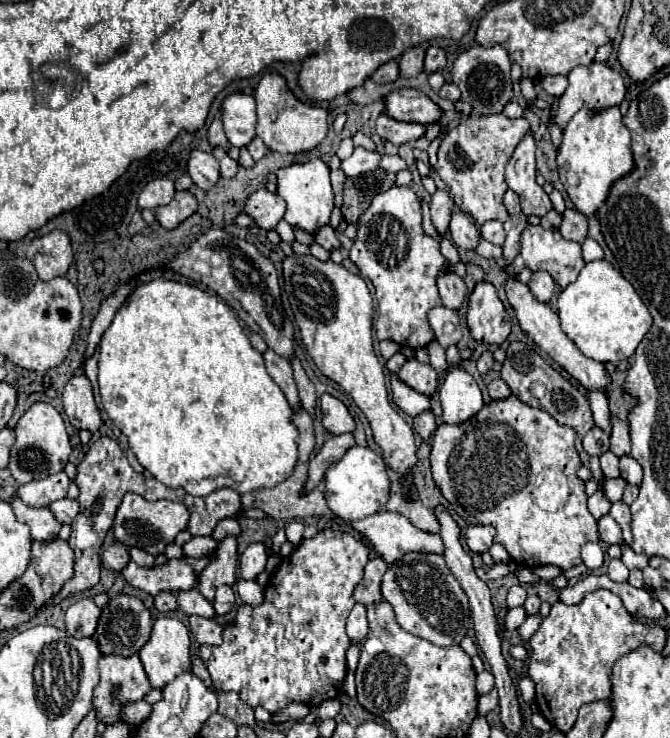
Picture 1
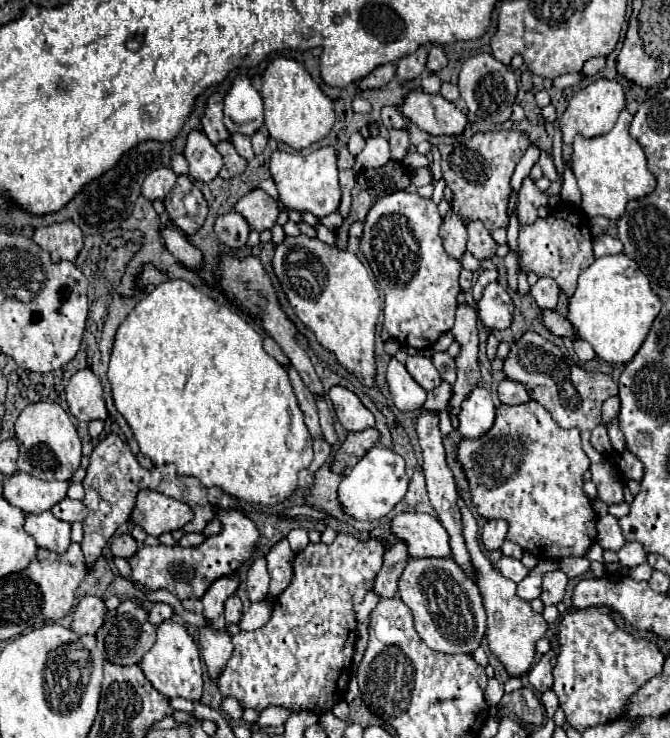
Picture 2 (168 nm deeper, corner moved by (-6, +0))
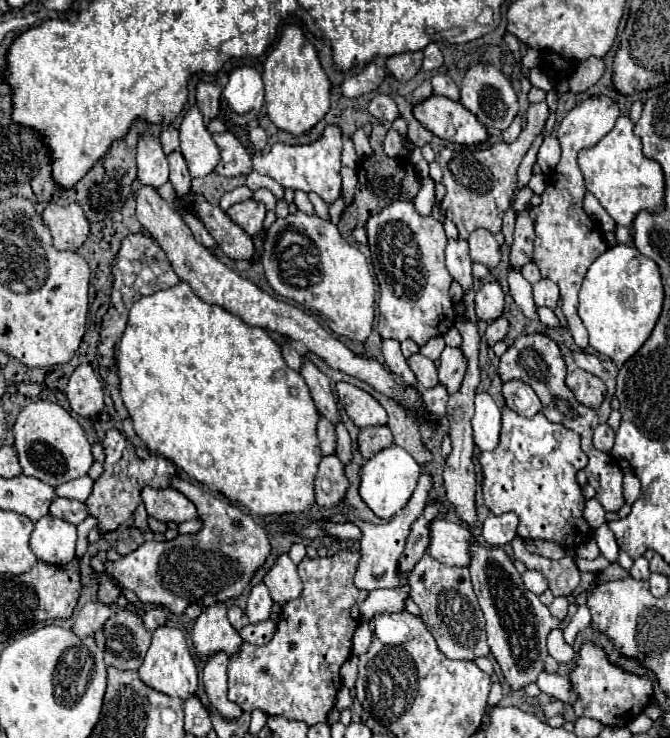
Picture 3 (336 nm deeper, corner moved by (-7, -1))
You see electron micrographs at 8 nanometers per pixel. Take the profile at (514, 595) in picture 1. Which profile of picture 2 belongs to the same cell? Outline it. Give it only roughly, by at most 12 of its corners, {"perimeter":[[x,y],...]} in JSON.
{"perimeter":[[539,567],[531,569],[521,583],[517,595],[533,601],[541,595]]}

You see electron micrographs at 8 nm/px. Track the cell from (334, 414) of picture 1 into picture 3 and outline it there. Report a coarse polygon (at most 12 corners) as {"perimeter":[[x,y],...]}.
{"perimeter":[[338,382],[336,394],[358,428],[386,424],[368,392]]}

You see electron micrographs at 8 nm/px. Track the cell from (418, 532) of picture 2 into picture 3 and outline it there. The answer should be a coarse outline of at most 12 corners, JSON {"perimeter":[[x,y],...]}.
{"perimeter":[[446,518],[430,522],[428,554],[468,566],[470,530]]}

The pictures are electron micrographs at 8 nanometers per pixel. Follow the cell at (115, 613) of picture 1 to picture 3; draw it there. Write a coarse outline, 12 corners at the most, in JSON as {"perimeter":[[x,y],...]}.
{"perimeter":[[120,608],[98,634],[106,666],[138,670],[152,632]]}

